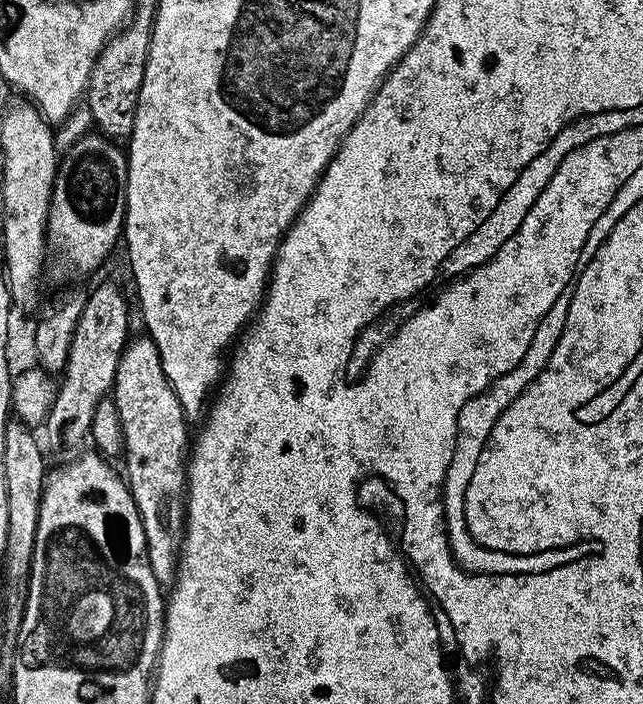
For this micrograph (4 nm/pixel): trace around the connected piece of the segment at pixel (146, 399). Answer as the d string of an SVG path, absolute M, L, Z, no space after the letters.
M140 334L125 344L110 395L116 401L118 418L122 422L122 475L142 518L147 560L156 580L166 586L175 579L179 549L183 543L190 428L188 432L189 421L178 402L178 394L174 394L166 378L158 346L151 336Z

